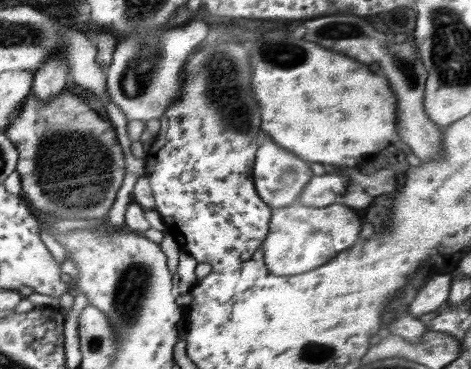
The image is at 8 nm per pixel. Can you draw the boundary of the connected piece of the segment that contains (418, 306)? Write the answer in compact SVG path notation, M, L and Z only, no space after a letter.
M452 274L431 276L417 292L410 303L408 311L414 318L420 318L436 310L442 302L447 302L451 289Z

